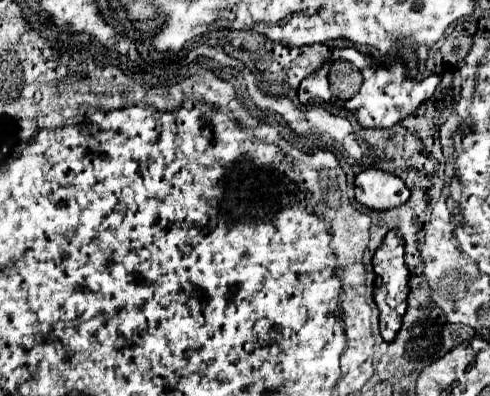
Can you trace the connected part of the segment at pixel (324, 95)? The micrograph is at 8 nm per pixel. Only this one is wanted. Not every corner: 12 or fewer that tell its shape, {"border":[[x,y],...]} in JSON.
{"border":[[328,64],[298,88],[302,104],[330,102]]}

